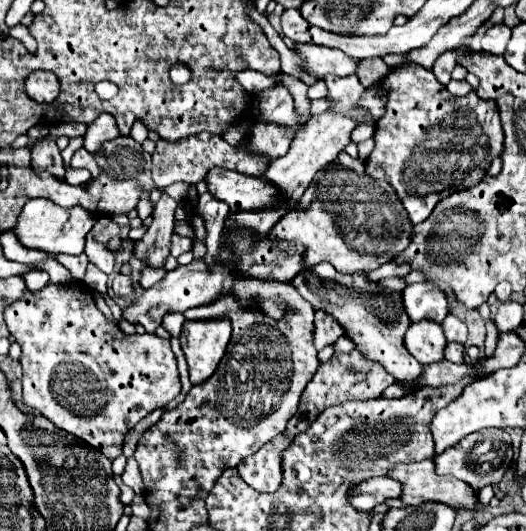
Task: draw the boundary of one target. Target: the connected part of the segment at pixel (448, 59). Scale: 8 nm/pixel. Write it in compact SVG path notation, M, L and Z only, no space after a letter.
M465 49L465 51L447 51L447 53L443 53L443 57L439 59L439 61L435 61L435 65L433 65L433 75L443 83L443 85L447 85L449 81L451 81L451 71L453 71L453 67L457 65L457 57L459 55L463 55L463 53L469 53L471 49Z

